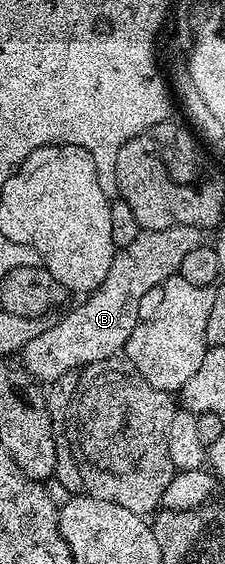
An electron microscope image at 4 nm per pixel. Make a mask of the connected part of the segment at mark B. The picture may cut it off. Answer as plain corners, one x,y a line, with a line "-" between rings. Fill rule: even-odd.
169,227
166,231
142,231
127,247
121,248
112,261
112,269
108,269
108,277
94,291
85,296
86,299
79,307
74,307
65,316
59,318
52,329
41,333
38,337
28,341
20,352
21,366
39,384
55,383
60,377
77,372
79,368
87,367
90,363
113,359
125,348
128,337
132,337
132,329
140,321
142,298
153,292
166,279
175,278
179,274
181,262
192,249
196,249
203,242
203,232
197,227

